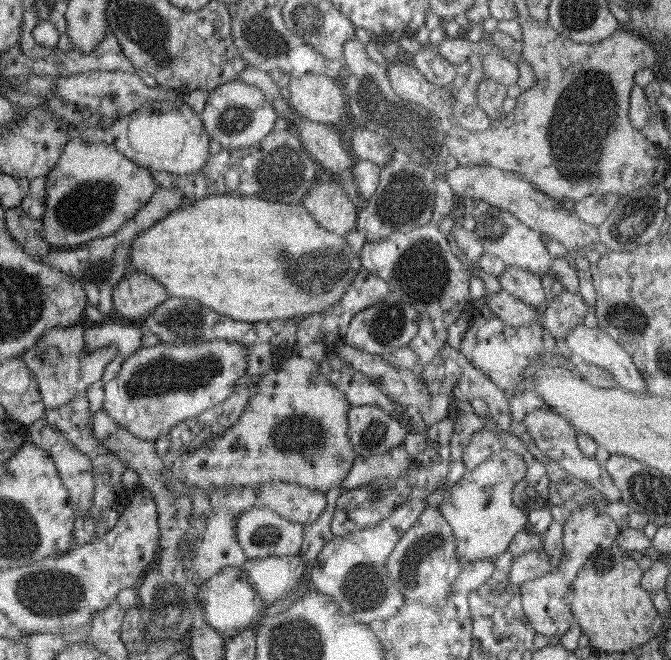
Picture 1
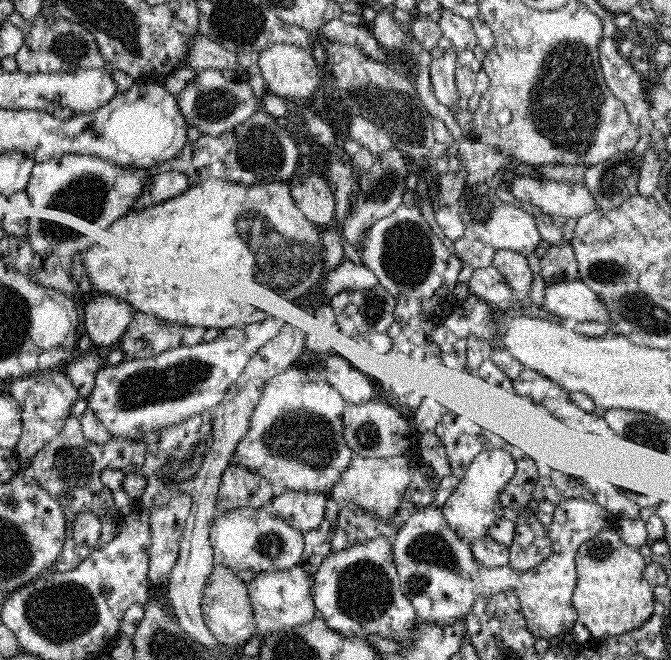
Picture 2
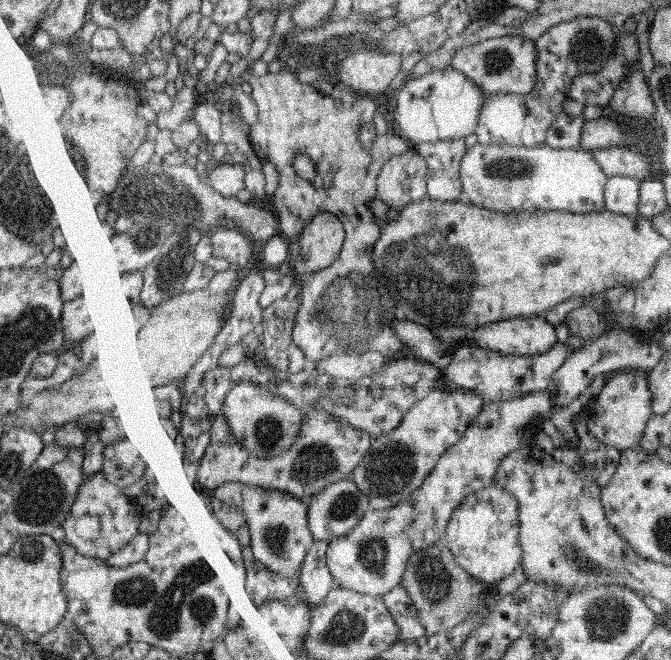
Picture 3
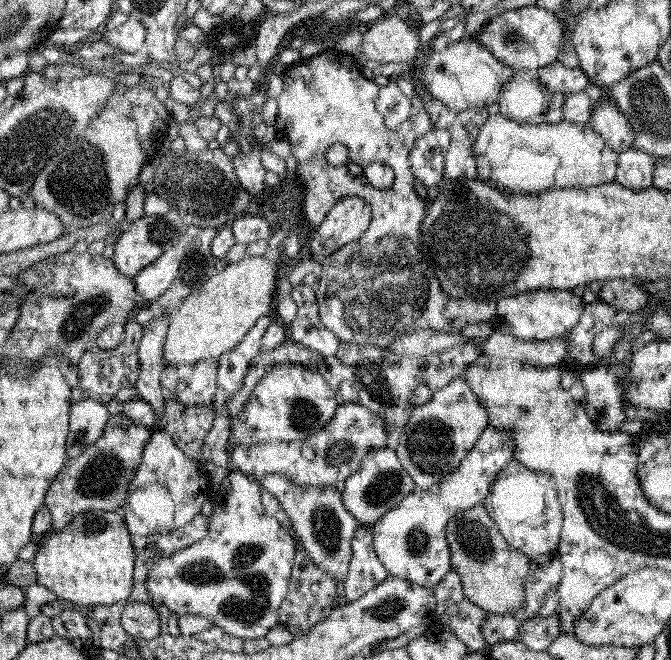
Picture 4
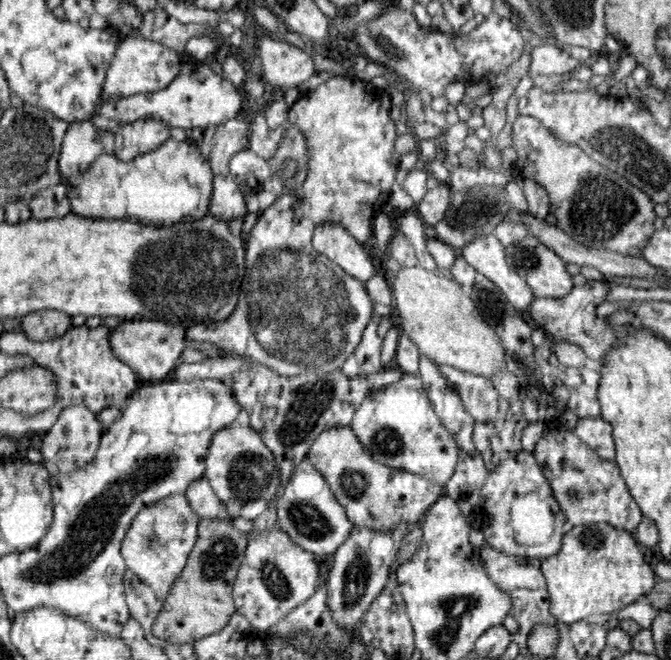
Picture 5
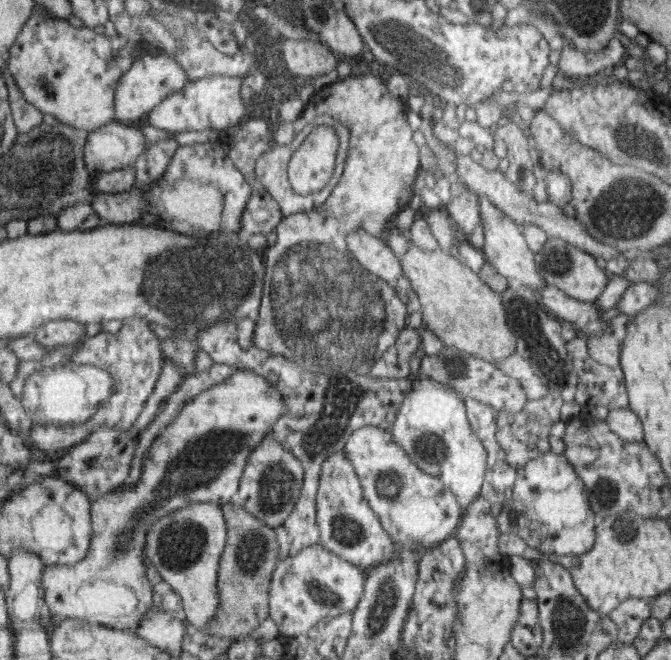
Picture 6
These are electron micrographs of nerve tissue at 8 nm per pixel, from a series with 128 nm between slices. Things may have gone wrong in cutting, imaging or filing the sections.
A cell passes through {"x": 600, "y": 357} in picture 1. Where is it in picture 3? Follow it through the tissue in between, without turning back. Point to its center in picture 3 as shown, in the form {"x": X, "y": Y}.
{"x": 81, "y": 316}

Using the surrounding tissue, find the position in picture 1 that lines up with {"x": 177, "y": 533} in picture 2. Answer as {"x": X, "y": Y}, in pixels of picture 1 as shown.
{"x": 178, "y": 522}

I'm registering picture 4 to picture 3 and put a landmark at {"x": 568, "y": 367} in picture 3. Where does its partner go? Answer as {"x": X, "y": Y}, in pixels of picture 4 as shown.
{"x": 597, "y": 338}

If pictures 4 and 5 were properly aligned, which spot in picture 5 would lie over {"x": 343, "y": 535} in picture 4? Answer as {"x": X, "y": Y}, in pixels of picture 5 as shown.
{"x": 345, "y": 560}

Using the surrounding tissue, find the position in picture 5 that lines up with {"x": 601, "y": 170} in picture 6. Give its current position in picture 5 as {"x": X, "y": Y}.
{"x": 574, "y": 174}

